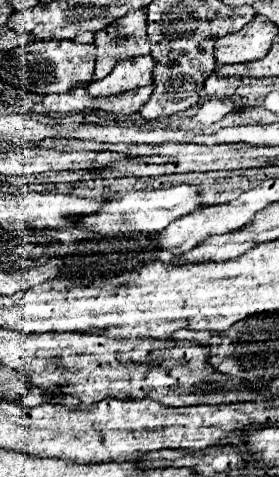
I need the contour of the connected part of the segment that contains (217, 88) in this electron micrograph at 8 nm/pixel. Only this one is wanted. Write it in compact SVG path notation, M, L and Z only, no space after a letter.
M208 76L204 82L204 92L208 96L232 96L236 92L236 88L240 86L240 78L216 78L216 76Z

